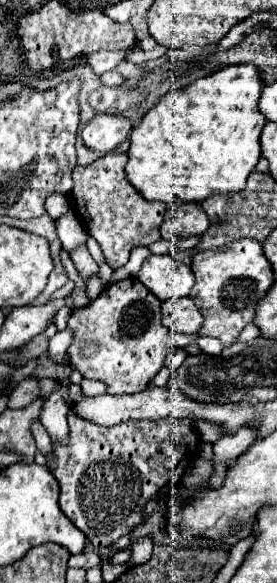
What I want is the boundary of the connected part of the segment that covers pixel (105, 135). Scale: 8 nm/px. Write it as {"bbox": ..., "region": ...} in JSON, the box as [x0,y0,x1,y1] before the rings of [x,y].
{"bbox":[81,116,131,154],"region":[[[95,116],[89,124],[83,126],[81,138],[83,144],[93,150],[93,152],[101,152],[107,154],[111,152],[119,142],[123,142],[127,138],[127,134],[131,132],[131,122],[129,118],[113,118],[113,116]]]}

